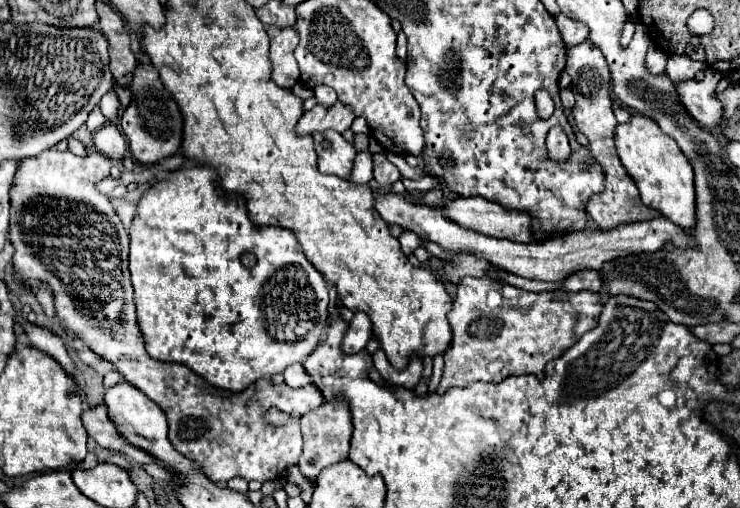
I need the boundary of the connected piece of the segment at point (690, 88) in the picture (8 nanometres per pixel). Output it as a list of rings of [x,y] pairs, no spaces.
[[[707,68],[705,78],[701,82],[689,80],[677,84],[679,100],[685,104],[689,114],[707,128],[719,128],[723,122],[723,106],[715,94],[721,76],[721,72]]]

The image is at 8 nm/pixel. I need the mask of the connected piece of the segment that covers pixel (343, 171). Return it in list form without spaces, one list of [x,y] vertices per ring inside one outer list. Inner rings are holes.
[[[327,130],[323,134],[313,134],[313,140],[319,156],[319,172],[337,174],[343,180],[349,180],[355,158],[353,146],[333,130]]]

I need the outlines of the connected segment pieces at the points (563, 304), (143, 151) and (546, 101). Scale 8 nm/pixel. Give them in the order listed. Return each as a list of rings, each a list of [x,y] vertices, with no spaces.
[[[465,276],[457,286],[457,296],[449,312],[453,340],[445,352],[445,368],[437,392],[443,394],[447,388],[469,386],[479,380],[501,382],[507,376],[519,374],[539,376],[549,360],[559,358],[597,324],[601,308],[601,294],[597,292],[571,292],[565,296],[559,292],[535,294],[502,281]]]
[[[143,56],[143,64],[137,66],[133,76],[133,102],[127,106],[125,114],[121,116],[121,130],[129,140],[129,150],[135,160],[139,162],[159,162],[171,154],[175,154],[181,146],[181,132],[183,132],[183,118],[175,100],[167,94],[163,84],[155,84],[157,72],[149,66],[149,60]]]
[[[547,90],[535,92],[535,104],[537,104],[537,114],[539,114],[541,118],[549,118],[549,116],[553,114],[553,110],[555,110],[553,100],[551,100],[551,96],[549,96]]]

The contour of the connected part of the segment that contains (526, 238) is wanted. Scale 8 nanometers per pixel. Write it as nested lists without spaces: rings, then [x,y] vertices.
[[[481,196],[457,198],[445,206],[445,214],[459,226],[485,236],[507,238],[521,244],[539,242],[535,234],[531,234],[529,214],[523,214],[519,210],[503,210],[503,206]]]

